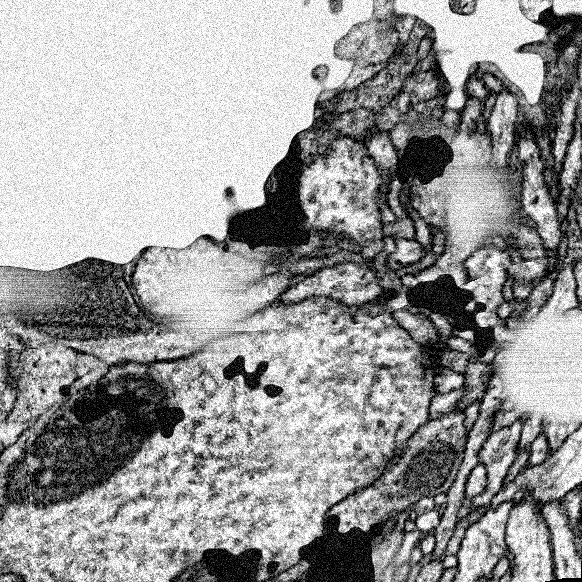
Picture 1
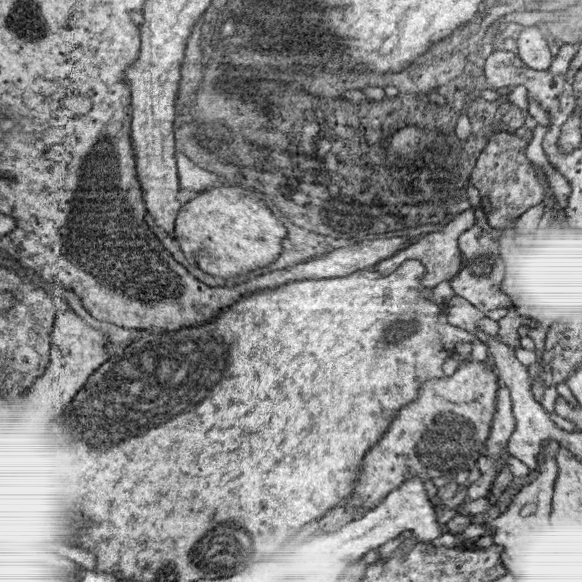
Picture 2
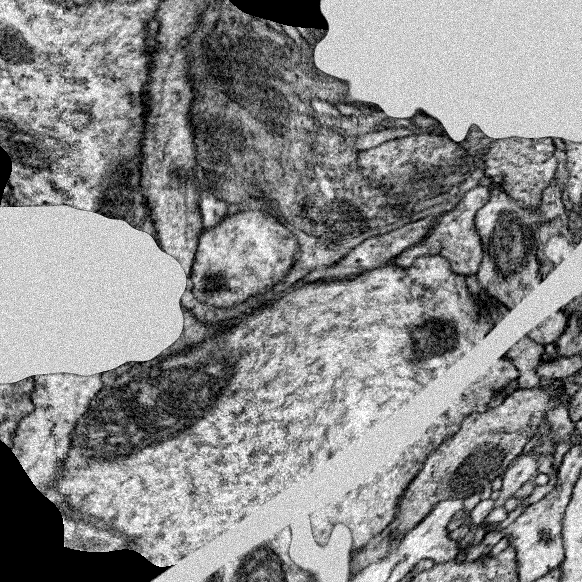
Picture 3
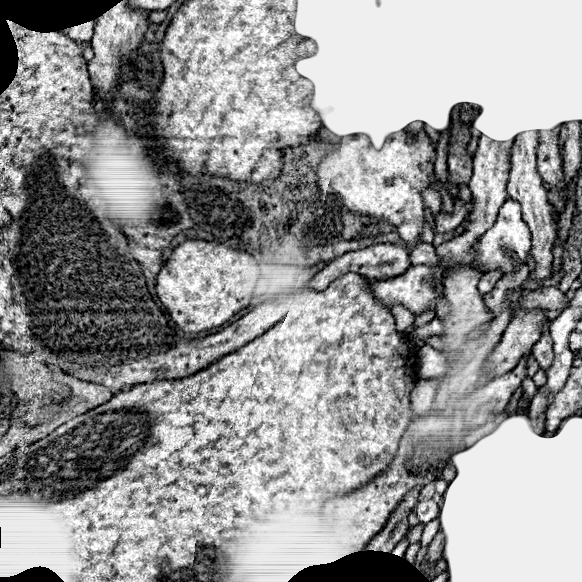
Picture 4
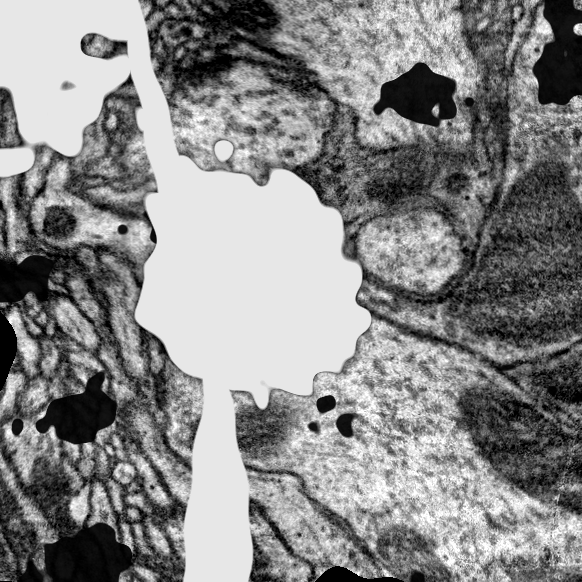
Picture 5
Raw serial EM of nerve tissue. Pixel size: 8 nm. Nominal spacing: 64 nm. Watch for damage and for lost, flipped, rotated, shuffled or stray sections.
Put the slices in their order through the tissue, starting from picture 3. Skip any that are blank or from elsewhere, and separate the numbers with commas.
3, 2, 1, 4, 5

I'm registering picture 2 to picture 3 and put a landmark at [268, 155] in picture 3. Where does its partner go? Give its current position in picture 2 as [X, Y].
[254, 140]

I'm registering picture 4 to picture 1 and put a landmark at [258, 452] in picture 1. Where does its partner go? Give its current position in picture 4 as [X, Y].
[256, 441]

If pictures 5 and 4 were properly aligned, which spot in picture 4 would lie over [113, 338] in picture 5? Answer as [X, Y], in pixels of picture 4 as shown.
[462, 366]

